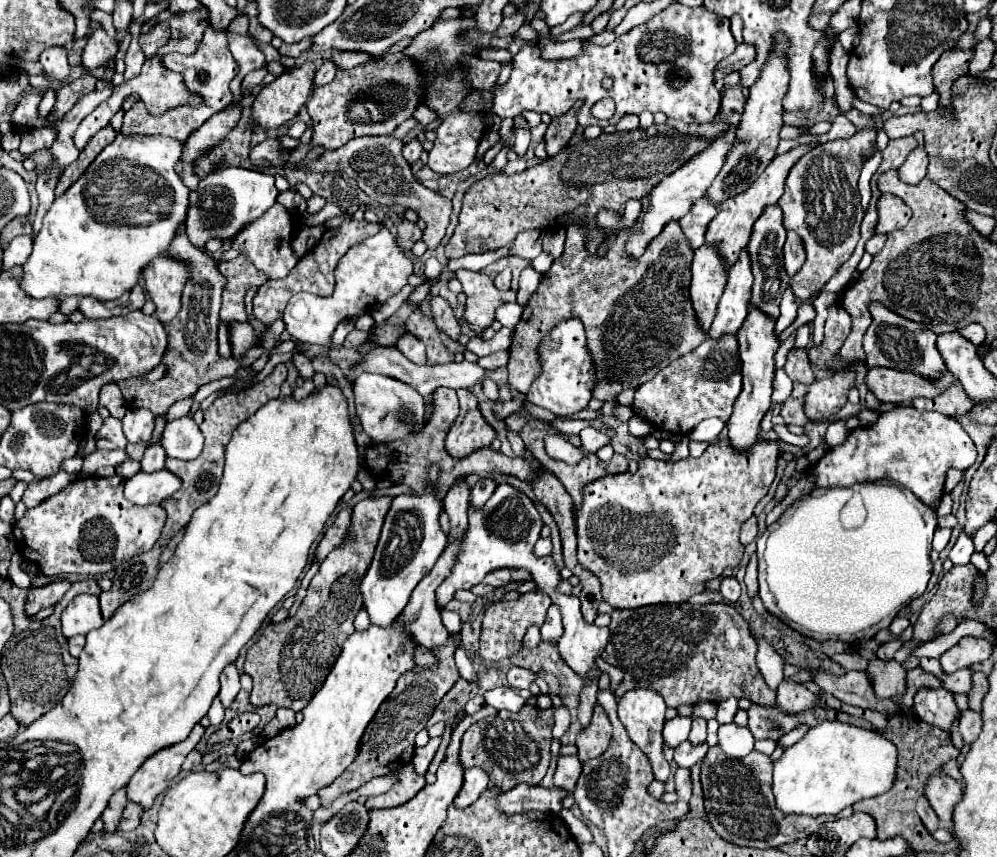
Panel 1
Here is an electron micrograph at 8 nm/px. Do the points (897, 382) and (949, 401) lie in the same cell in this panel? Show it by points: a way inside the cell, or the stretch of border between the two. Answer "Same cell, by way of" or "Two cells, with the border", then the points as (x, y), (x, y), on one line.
Two cells, with the border (911, 405), (913, 399), (919, 397), (934, 399), (957, 379)

